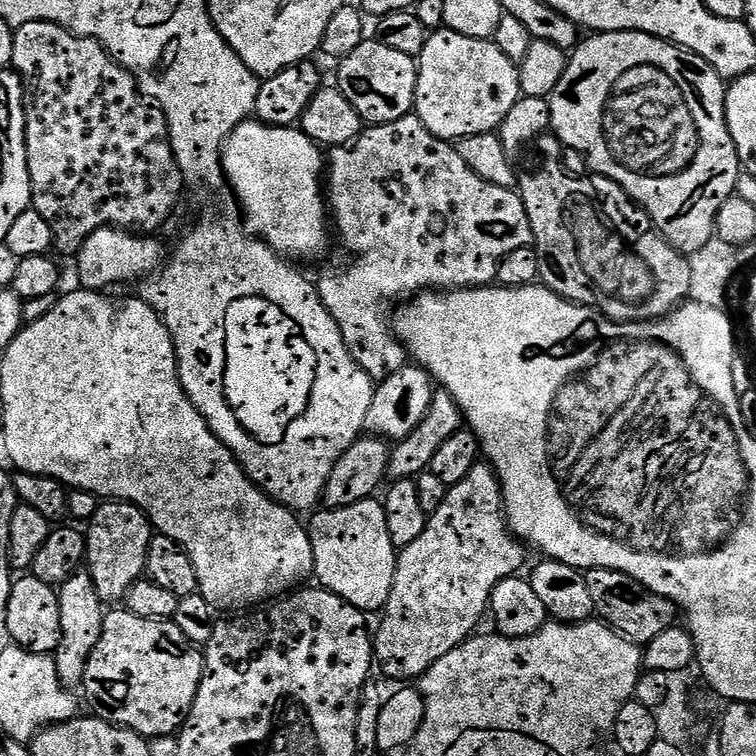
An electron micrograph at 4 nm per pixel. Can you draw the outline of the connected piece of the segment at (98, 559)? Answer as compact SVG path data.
M123 500L101 503L92 520L86 524L88 554L86 570L94 578L94 588L100 599L123 601L128 595L130 586L141 579L146 572L146 554L154 535L148 515L136 504L126 504Z

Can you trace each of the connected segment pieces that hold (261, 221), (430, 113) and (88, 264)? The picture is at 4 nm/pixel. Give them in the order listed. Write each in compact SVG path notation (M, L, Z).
M249 118L243 120L233 132L230 138L224 143L224 151L222 153L222 167L227 183L232 183L232 188L236 191L236 196L240 199L240 204L244 207L242 211L243 219L246 221L247 227L259 239L263 240L265 244L271 246L274 251L280 253L285 258L296 258L292 256L316 256L328 244L328 228L330 232L330 208L326 203L326 156L323 152L321 145L317 144L312 137L307 136L304 131L299 127L276 127L270 124L264 124L263 121Z
M443 27L429 35L418 57L418 82L414 114L439 140L455 142L473 136L496 132L500 124L520 101L520 70L510 62L492 40L466 38Z
M99 228L86 238L86 242L75 253L76 272L85 289L108 290L111 284L124 284L127 280L143 281L153 275L165 263L166 248L144 234L123 228Z

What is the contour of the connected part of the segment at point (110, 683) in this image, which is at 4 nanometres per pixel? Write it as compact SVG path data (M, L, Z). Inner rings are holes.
M127 610L109 611L102 638L88 659L82 691L88 695L89 709L101 720L153 738L179 733L203 677L203 651L178 630L175 619L151 620Z

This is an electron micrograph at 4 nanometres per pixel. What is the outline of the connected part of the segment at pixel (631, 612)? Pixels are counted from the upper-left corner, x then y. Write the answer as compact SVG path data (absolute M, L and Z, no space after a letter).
M589 568L584 572L584 577L586 587L590 589L590 594L594 597L596 616L634 644L647 646L654 638L658 638L658 634L662 634L662 630L673 627L677 623L676 604L654 594L630 574L609 568Z

